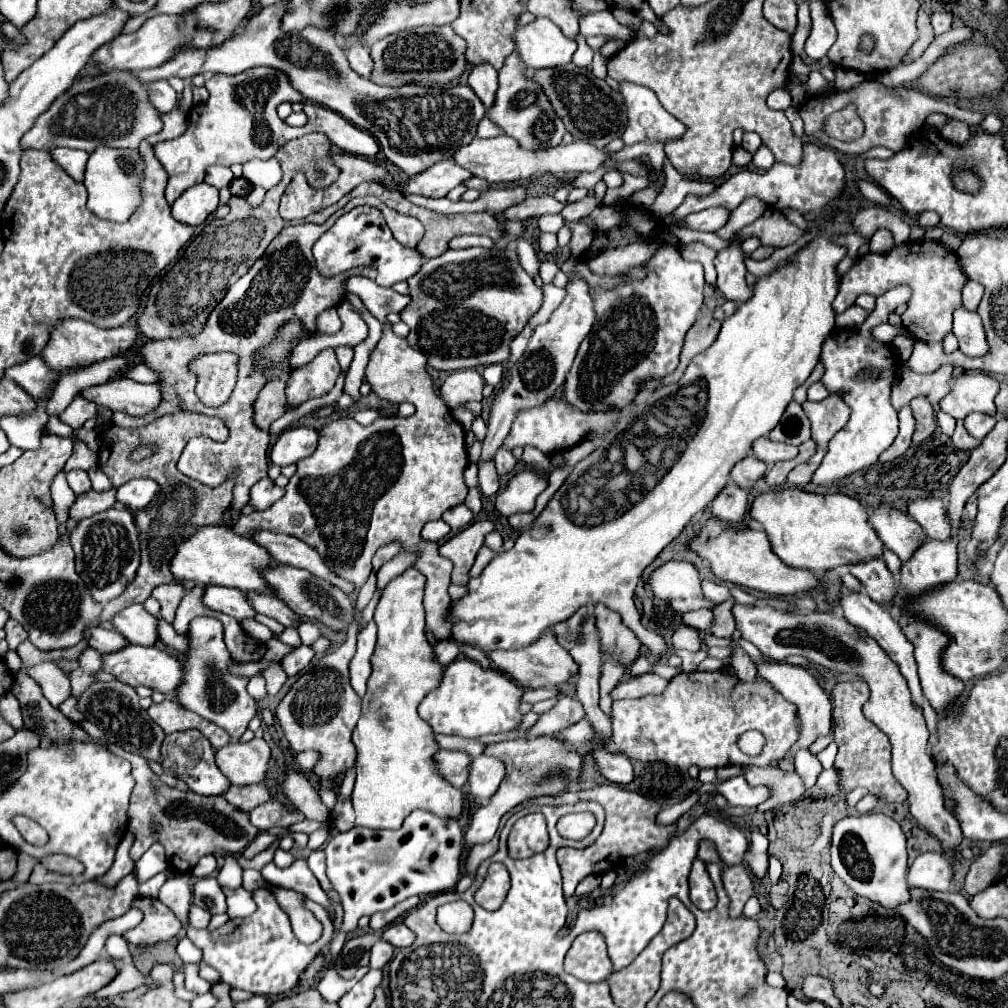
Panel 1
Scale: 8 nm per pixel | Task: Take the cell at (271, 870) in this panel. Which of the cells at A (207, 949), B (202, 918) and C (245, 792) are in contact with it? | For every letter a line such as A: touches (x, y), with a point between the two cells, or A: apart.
A: touches (321, 905)
B: apart
C: apart

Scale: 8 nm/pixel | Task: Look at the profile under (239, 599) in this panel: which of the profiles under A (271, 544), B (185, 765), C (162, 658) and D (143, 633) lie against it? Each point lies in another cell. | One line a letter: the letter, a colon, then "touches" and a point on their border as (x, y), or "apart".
A: apart
B: apart
C: apart
D: apart

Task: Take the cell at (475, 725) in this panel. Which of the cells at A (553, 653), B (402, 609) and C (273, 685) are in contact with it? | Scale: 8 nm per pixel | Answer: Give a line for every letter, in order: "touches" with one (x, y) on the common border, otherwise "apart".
A: touches (508, 677)
B: touches (423, 699)
C: apart

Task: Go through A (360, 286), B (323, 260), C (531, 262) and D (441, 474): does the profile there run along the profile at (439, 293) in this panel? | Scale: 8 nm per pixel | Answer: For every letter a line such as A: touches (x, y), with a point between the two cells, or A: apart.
A: touches (407, 304)
B: touches (418, 271)
C: touches (520, 264)
D: touches (417, 350)

